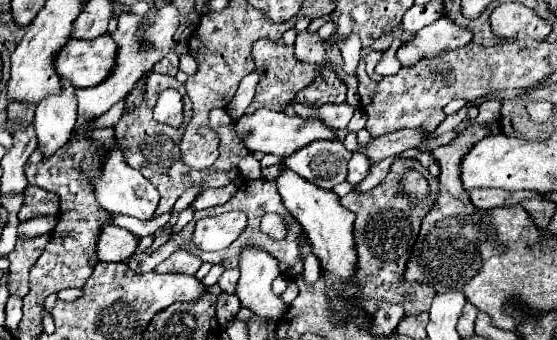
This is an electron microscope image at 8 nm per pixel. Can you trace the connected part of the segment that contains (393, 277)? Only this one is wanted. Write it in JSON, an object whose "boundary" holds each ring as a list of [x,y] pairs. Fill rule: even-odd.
{"boundary":[[[398,158],[392,164],[388,176],[376,188],[372,188],[366,194],[346,194],[344,198],[340,198],[340,204],[356,214],[354,240],[356,240],[356,252],[358,252],[358,272],[354,276],[354,282],[358,282],[362,286],[358,304],[362,304],[362,308],[366,312],[370,312],[382,299],[399,301],[404,306],[407,317],[416,316],[430,308],[430,300],[436,295],[435,290],[426,284],[406,281],[404,270],[406,270],[412,246],[418,238],[422,218],[426,216],[426,210],[432,208],[432,202],[436,201],[438,194],[439,180],[430,175],[427,168],[412,158]],[[412,167],[426,178],[430,188],[428,198],[418,202],[416,206],[412,206],[410,198],[406,194],[402,194],[402,190],[400,190],[402,176],[406,174],[408,168]],[[406,291],[416,298],[406,301]]]}

